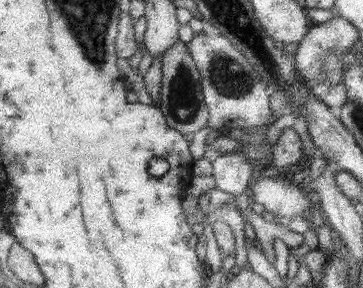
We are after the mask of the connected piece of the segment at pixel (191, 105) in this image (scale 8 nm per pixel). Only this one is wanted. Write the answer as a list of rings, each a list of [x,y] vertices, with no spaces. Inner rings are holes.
[[[182,41],[176,44],[162,56],[163,84],[161,103],[158,106],[163,111],[167,123],[176,132],[183,135],[192,135],[206,127],[209,119],[209,110],[206,108],[204,97],[201,93],[201,77],[189,49]]]

